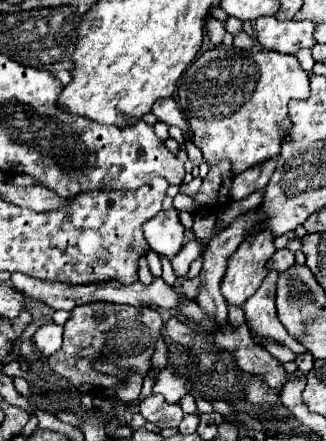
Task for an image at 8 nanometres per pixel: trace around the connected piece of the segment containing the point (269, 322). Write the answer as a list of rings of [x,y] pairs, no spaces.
[[[269,271],[261,287],[255,291],[255,295],[251,295],[243,303],[247,323],[255,339],[261,341],[261,337],[271,337],[295,353],[307,353],[307,349],[297,339],[291,339],[291,335],[287,333],[287,329],[281,325],[277,317],[277,309],[275,309],[277,275],[279,275],[277,271]]]

